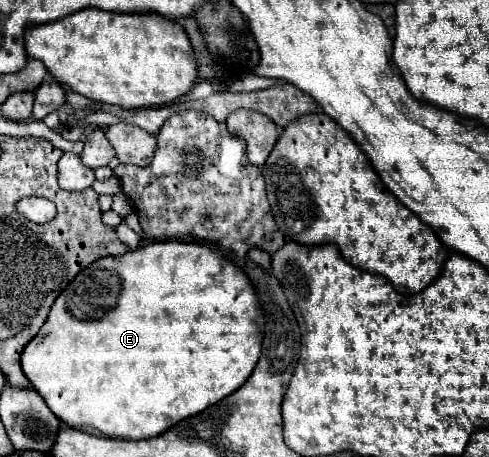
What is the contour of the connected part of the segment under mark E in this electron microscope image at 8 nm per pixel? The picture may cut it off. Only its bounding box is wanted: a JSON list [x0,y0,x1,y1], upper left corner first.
[21,241,264,439]

